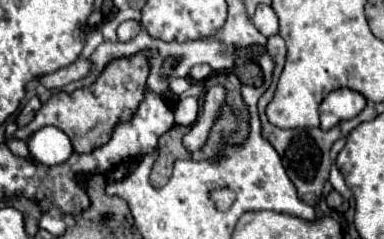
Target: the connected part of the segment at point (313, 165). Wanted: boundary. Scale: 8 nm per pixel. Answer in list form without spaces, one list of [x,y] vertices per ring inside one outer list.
[[[268,89],[268,93],[262,95],[262,99],[258,103],[260,119],[262,119],[262,135],[274,145],[274,149],[282,157],[286,173],[288,173],[290,181],[296,185],[296,189],[298,189],[298,197],[308,205],[316,205],[320,201],[320,197],[322,197],[322,187],[324,187],[324,183],[328,179],[328,173],[330,173],[328,151],[330,151],[332,143],[336,139],[340,139],[340,137],[346,137],[354,127],[358,127],[362,123],[362,117],[356,117],[352,121],[344,121],[344,123],[336,125],[330,131],[322,131],[318,127],[314,127],[314,129],[280,129],[280,127],[274,127],[266,119],[266,105],[270,101],[272,101],[272,89]]]

